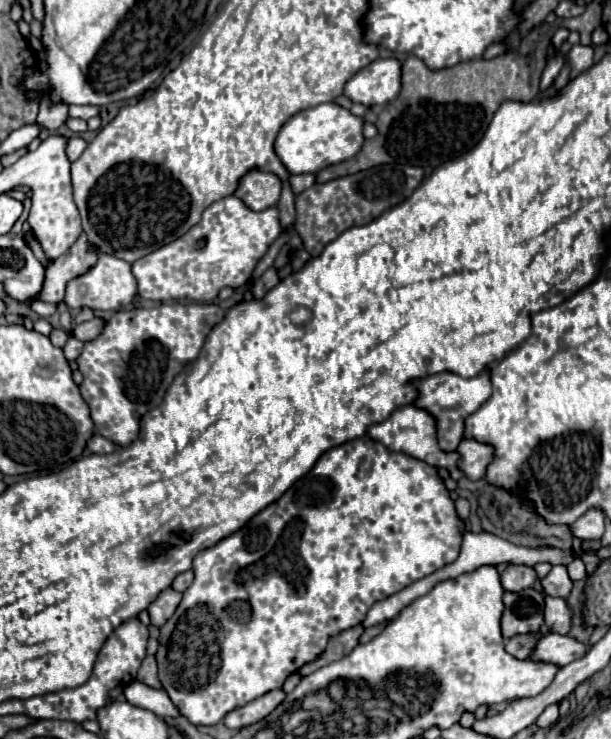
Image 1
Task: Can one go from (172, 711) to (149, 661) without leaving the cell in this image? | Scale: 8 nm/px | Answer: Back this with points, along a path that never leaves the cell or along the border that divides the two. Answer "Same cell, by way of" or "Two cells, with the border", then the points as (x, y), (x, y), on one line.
Two cells, with the border (137, 679), (140, 682), (146, 684), (146, 686), (150, 686), (150, 688), (155, 688), (156, 690), (163, 689)

